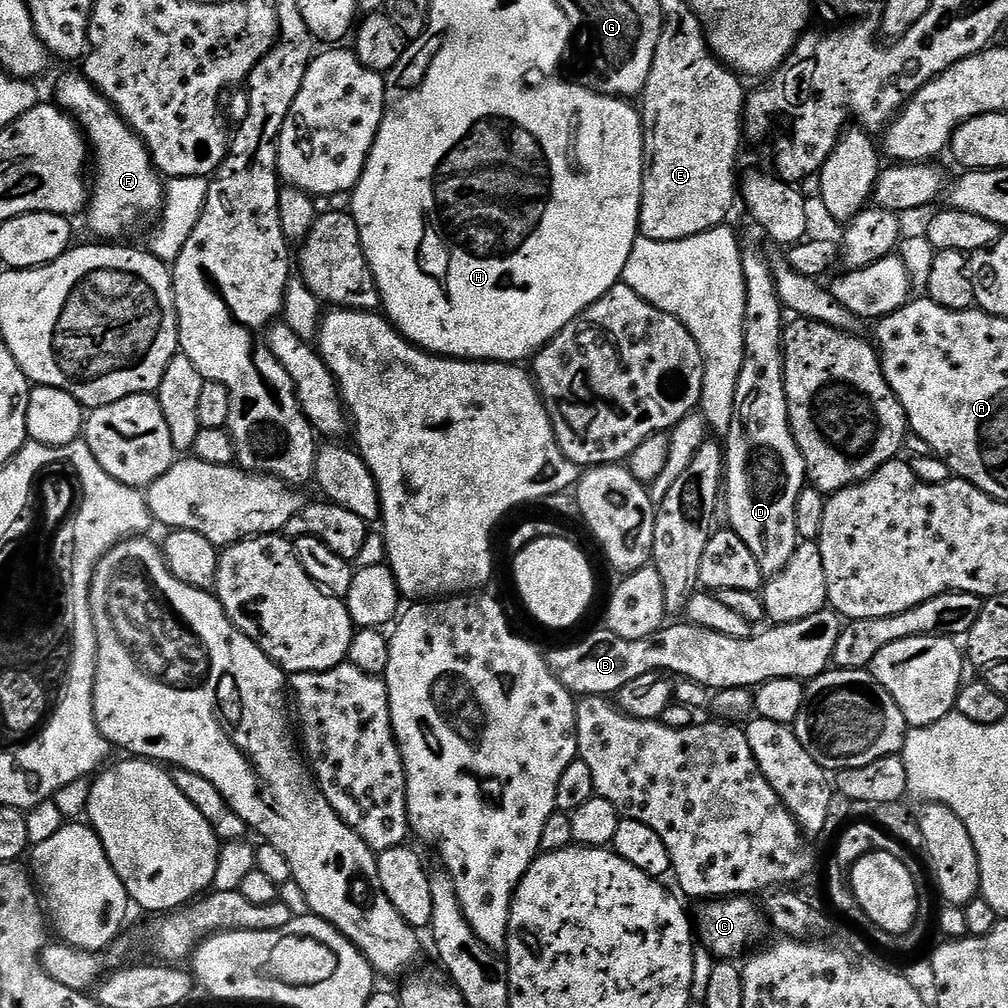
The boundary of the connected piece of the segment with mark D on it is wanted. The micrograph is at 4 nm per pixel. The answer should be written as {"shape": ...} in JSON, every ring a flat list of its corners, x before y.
{"shape":[[745,251,743,253,744,261,742,262,742,270,744,271,744,281,746,282,746,322,744,323,744,357,742,358,742,374,738,374,738,394,734,398,734,418,732,425,726,433,726,451,724,454,724,510,728,512,730,520,729,527,731,531,738,534,742,542,753,551,754,558,758,561,759,569,766,578,777,576,786,568,786,563,790,562,790,557,797,545,800,543,797,534,797,527,794,521,794,510,797,509,798,494,806,486,807,469,804,467,804,459,798,450,798,446,794,442,794,434,792,427,788,421,788,403,786,402,786,386,784,385,784,330,786,327,785,309,782,307,778,298,778,290,776,289,776,280,772,276,771,267,756,252]]}

